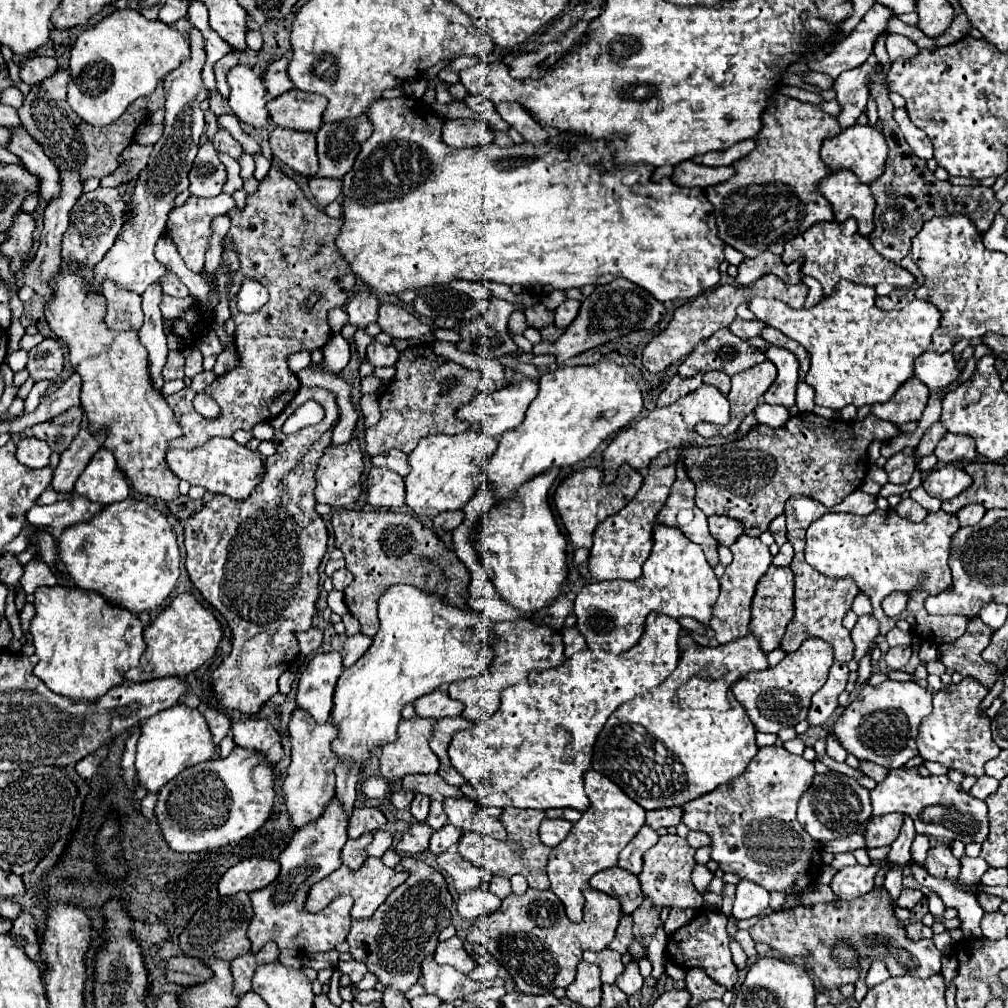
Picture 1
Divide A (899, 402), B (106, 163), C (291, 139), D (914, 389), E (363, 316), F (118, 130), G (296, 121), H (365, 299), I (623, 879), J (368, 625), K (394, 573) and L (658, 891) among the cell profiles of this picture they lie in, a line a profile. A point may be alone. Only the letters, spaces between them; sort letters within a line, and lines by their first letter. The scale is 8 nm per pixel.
A D
B F
C
E H
G
I
J K
L

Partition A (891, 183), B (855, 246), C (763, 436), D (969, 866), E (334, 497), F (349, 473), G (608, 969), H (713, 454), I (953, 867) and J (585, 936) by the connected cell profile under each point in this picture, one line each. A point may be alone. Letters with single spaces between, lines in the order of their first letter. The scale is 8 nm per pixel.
A
B
C H
D
E F
G
I
J

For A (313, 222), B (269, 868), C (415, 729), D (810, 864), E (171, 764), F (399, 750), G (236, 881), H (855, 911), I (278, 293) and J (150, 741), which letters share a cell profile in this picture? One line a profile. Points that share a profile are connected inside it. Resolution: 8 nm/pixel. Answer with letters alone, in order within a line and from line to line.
A I
B G
C F
D
E J
H

